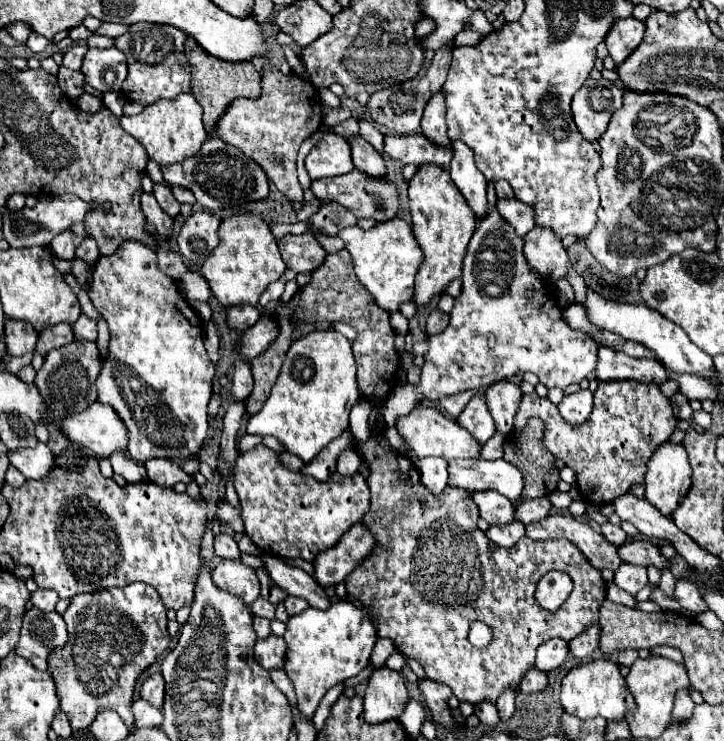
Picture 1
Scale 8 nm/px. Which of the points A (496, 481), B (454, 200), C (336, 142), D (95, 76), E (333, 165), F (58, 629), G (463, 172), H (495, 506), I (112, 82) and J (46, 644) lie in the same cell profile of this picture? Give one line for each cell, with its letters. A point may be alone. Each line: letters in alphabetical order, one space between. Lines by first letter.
A
B
C E
D I
F J
G
H

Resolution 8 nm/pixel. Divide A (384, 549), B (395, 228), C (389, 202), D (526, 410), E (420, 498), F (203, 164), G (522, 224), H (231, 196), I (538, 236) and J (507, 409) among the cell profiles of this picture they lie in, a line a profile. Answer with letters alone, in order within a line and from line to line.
A E
B
C
D
F H
G
I
J

